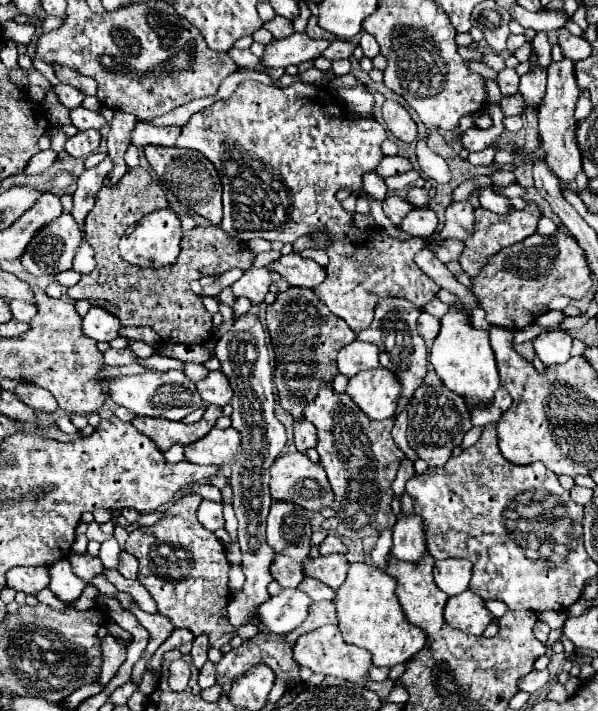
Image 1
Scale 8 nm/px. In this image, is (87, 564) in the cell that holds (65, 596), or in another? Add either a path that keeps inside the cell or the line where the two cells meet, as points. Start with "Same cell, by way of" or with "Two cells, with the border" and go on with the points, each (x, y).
Two cells, with the border (68, 559), (70, 561), (70, 564), (72, 565), (72, 570), (75, 572), (75, 575), (83, 579), (83, 581), (86, 581), (88, 584)

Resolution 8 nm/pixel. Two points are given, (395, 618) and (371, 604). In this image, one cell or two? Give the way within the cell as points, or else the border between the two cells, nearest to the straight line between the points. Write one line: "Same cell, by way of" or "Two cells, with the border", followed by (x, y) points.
Same cell, by way of (386, 606)

